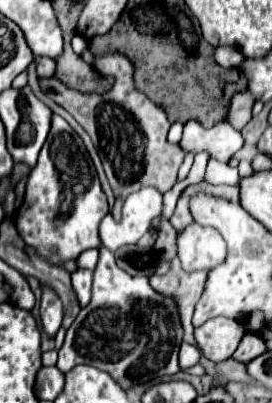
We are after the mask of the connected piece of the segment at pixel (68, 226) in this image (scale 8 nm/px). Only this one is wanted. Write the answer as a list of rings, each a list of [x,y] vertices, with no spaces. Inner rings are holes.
[[[53,114],[51,132],[27,180],[25,200],[17,216],[17,230],[23,240],[37,248],[37,252],[51,264],[77,258],[83,250],[101,246],[99,224],[109,212],[109,206],[100,181],[93,178],[93,174],[95,166],[83,146],[83,140],[59,114]]]

